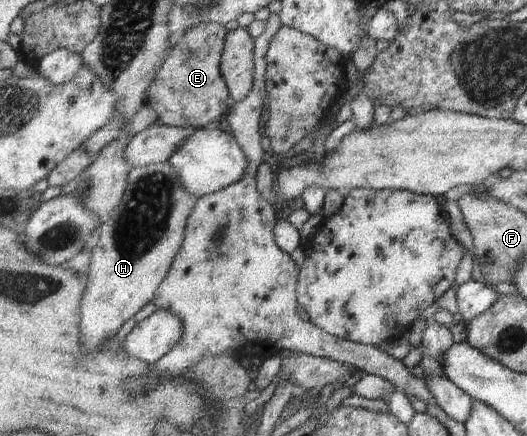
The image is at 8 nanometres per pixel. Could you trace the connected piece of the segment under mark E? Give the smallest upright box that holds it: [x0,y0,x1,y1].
[146,23,230,129]

